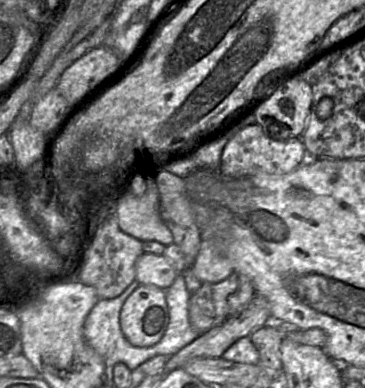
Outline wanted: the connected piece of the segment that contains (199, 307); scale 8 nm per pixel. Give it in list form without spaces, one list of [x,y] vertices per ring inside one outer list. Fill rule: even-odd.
[[[233,273],[217,283],[202,283],[191,296],[189,320],[199,335],[221,325],[230,317],[229,297],[237,290],[238,285],[238,274]]]

